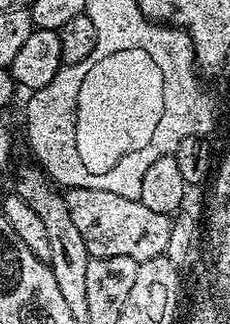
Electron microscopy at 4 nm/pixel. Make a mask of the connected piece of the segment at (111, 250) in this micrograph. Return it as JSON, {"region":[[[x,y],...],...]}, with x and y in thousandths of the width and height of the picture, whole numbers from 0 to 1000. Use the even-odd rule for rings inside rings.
{"region":[[[409,577],[296,583],[278,596],[304,676],[339,698],[387,793],[548,787],[596,812],[726,784],[752,673],[722,657],[652,651],[609,617],[496,602],[496,590],[426,590]]]}

